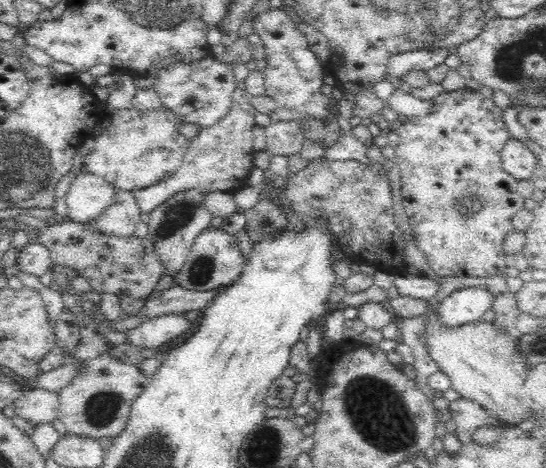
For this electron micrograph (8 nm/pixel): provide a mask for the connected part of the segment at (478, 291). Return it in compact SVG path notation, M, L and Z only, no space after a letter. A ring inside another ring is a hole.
M465 287L457 289L443 298L438 307L438 315L444 327L455 329L467 323L473 323L492 309L494 295L485 287Z

